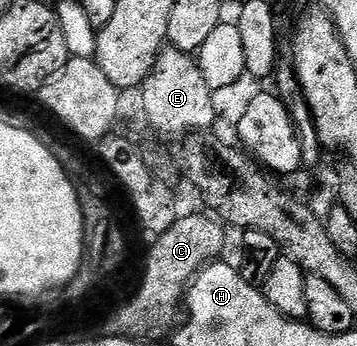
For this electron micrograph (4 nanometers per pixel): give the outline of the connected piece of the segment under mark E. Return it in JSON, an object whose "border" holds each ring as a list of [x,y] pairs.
{"border":[[[167,46],[159,53],[153,70],[147,75],[141,85],[143,92],[143,116],[163,136],[182,138],[192,132],[206,132],[216,127],[217,121],[213,112],[212,91],[205,82],[205,77],[199,69],[199,61],[190,52],[182,52]]]}

